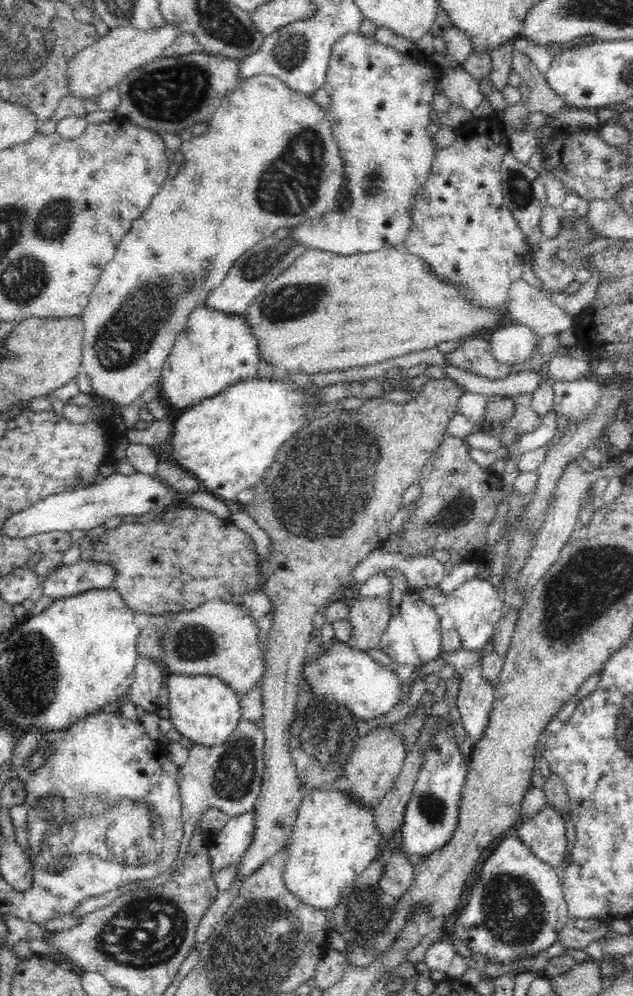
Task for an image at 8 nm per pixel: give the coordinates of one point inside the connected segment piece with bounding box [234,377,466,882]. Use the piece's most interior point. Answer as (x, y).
(327, 501)

